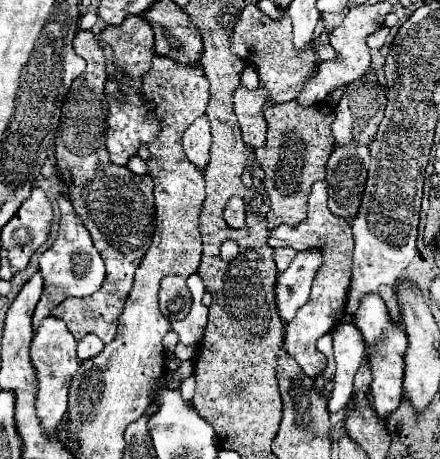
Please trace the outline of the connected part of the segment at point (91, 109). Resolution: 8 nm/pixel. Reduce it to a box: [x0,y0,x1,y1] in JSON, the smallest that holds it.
[53,31,155,343]

